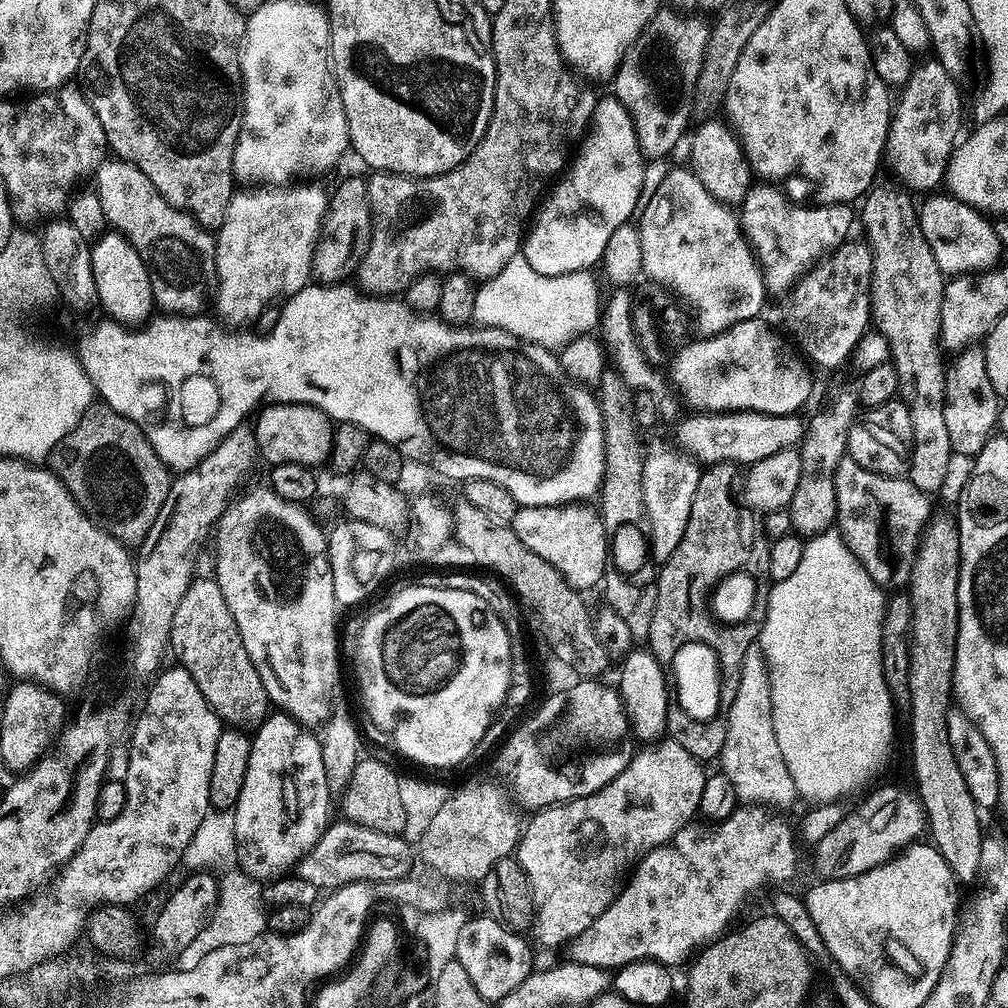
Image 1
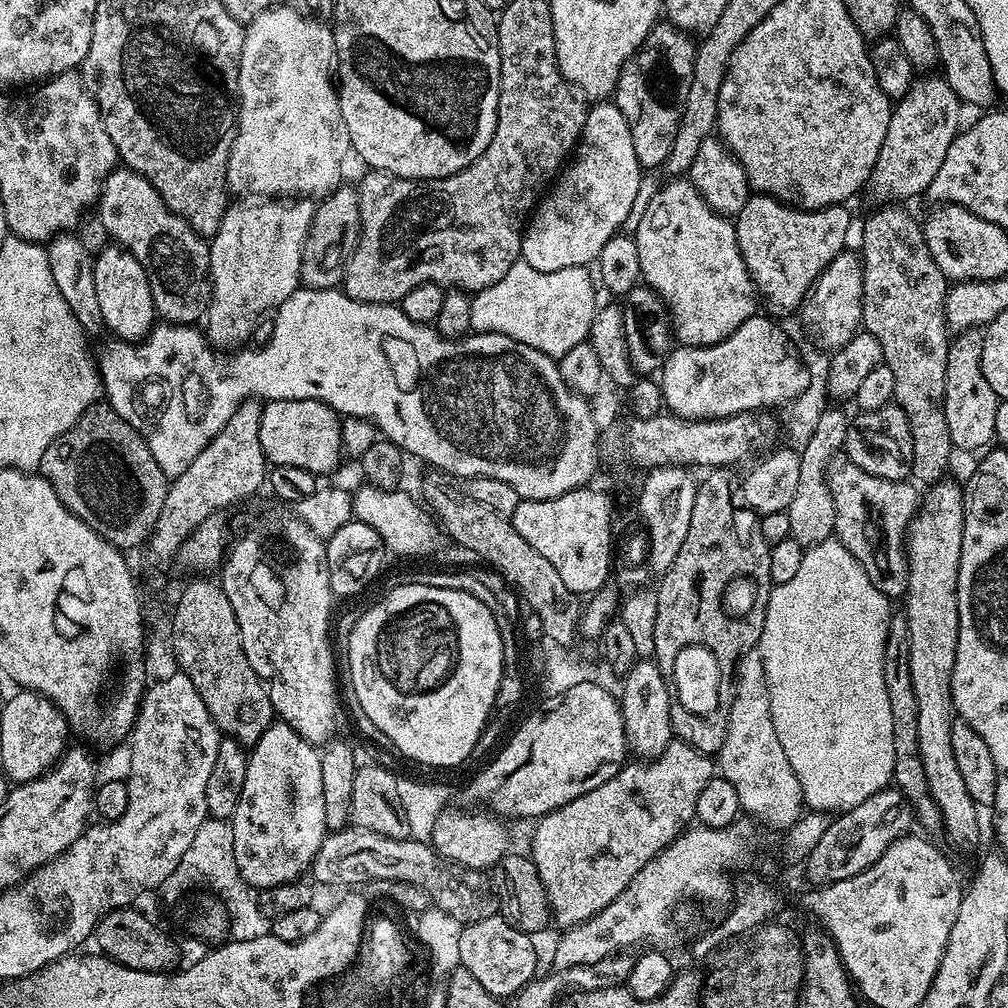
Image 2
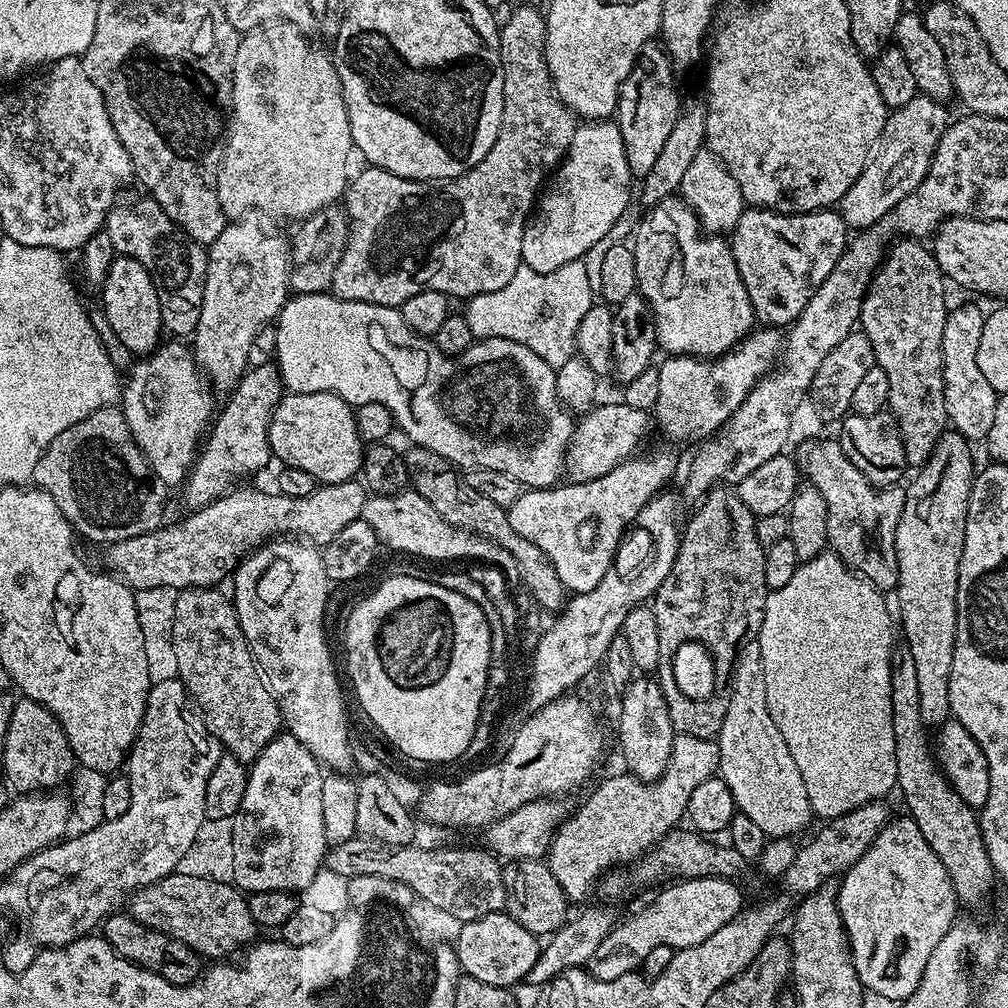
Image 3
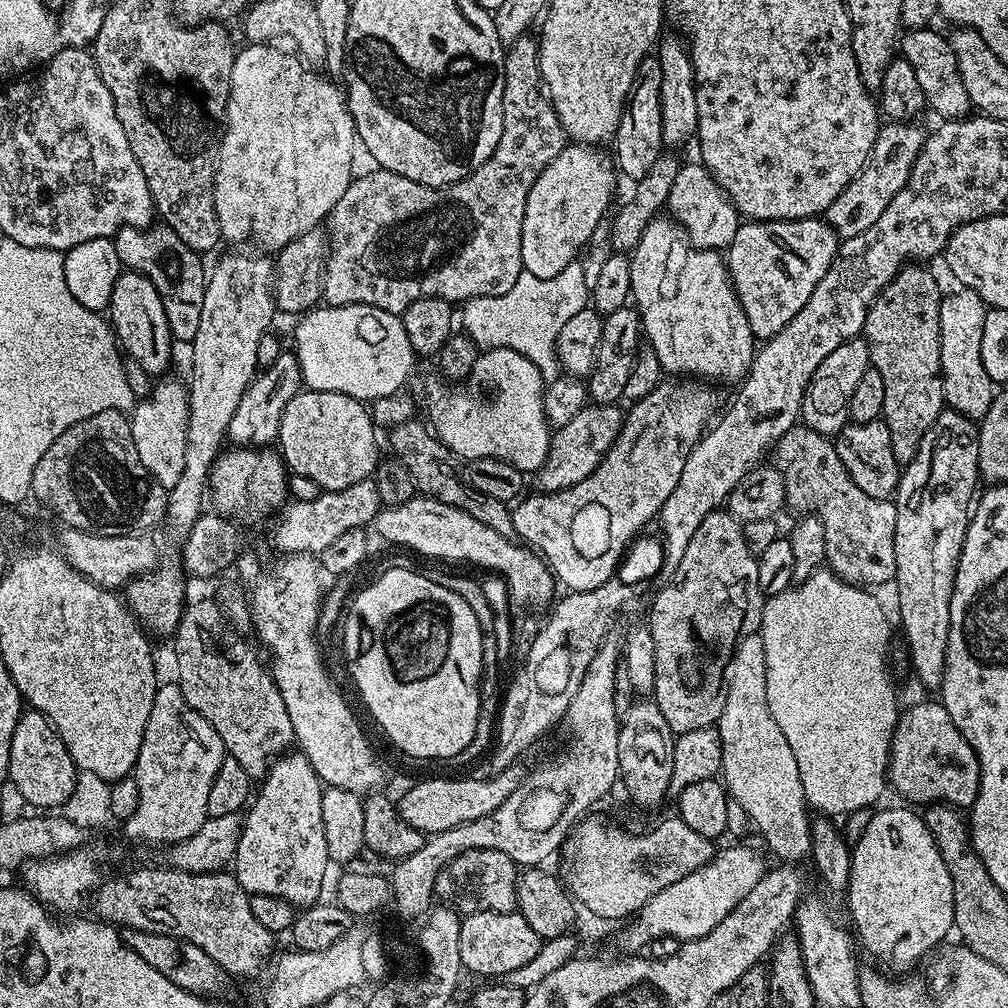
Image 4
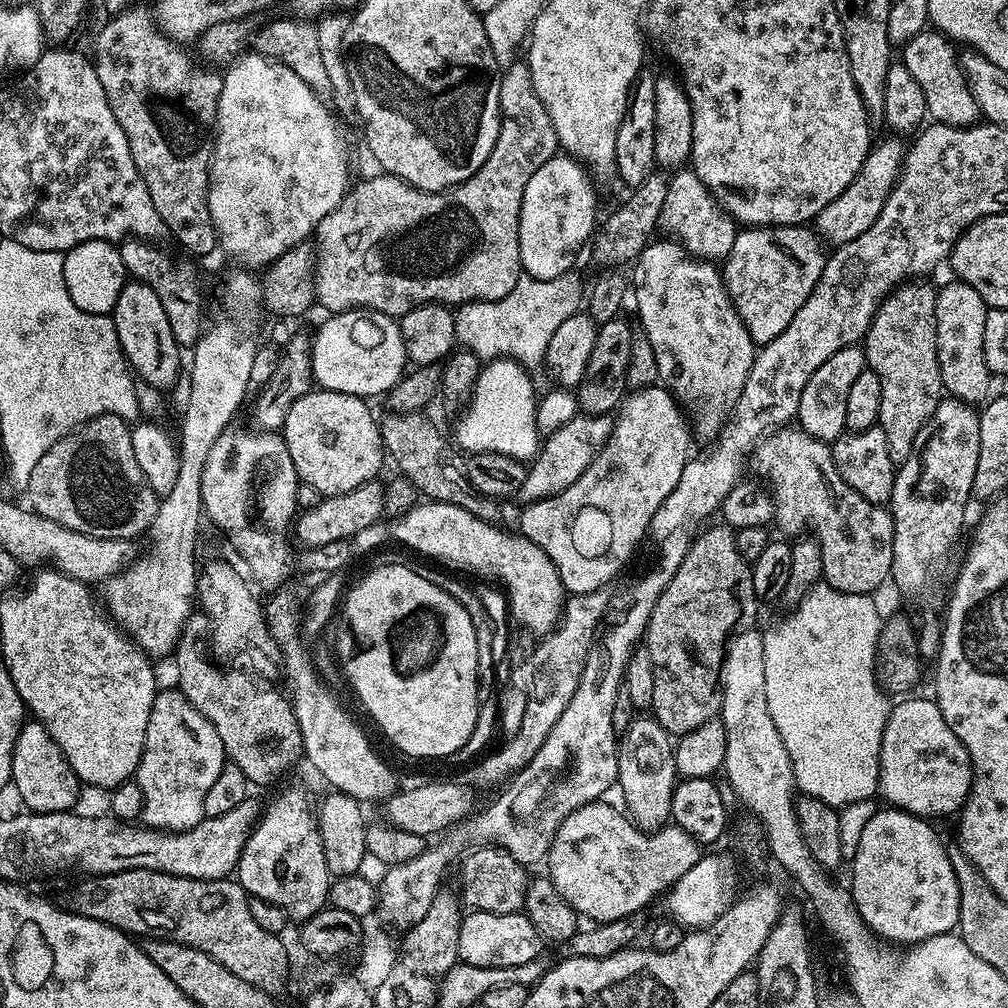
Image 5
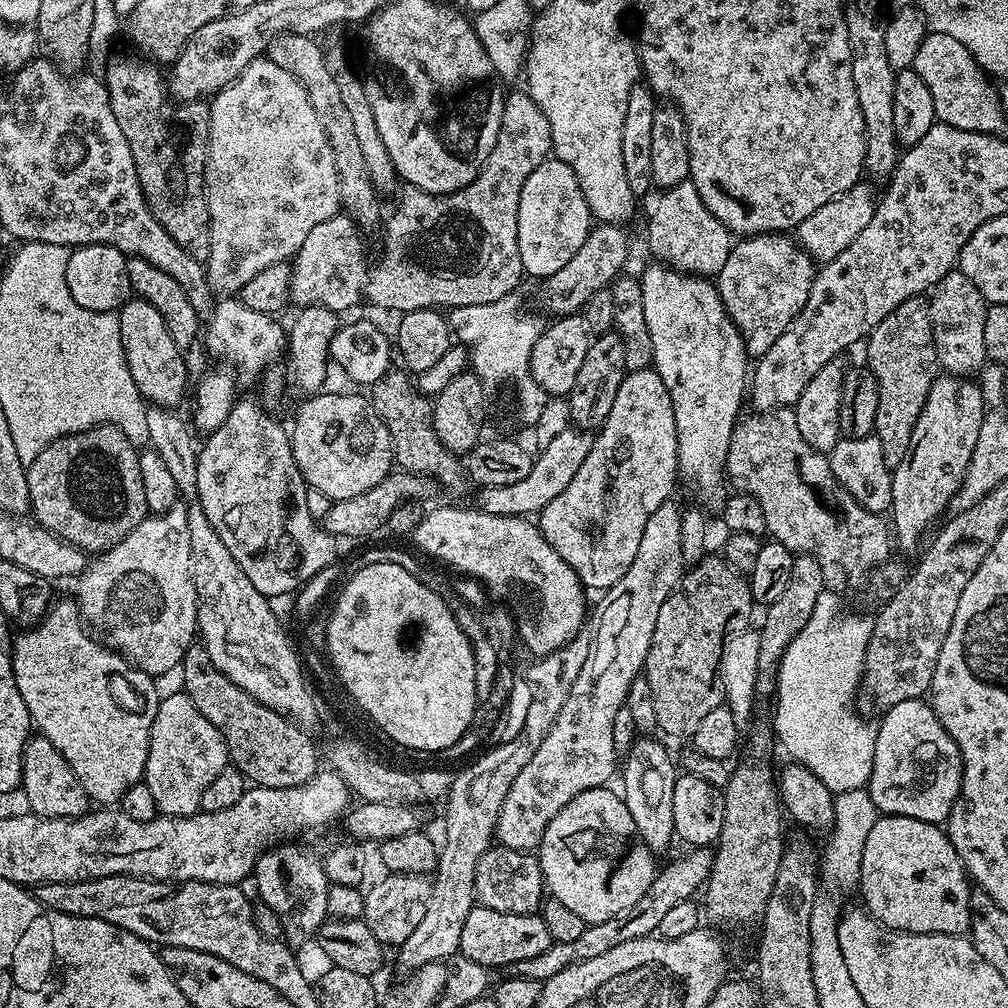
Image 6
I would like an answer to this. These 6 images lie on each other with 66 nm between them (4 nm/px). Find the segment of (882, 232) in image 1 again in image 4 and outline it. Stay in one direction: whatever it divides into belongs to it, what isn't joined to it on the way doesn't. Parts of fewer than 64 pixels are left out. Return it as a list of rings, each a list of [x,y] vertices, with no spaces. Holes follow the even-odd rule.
[[[913,262],[904,265],[900,269],[900,273],[887,285],[878,295],[876,301],[870,306],[868,317],[864,323],[864,331],[862,337],[869,346],[869,358],[871,367],[878,370],[878,374],[882,374],[882,383],[886,386],[886,402],[884,403],[884,415],[882,417],[884,425],[890,430],[890,444],[894,446],[894,458],[902,466],[909,464],[914,458],[914,454],[918,454],[918,446],[922,442],[922,438],[926,434],[926,430],[930,430],[930,426],[934,426],[934,422],[938,418],[940,412],[945,411],[946,401],[944,399],[944,382],[940,379],[940,331],[938,330],[938,314],[940,313],[940,302],[942,299],[942,291],[940,292],[940,284],[936,281],[934,273],[920,262]]]

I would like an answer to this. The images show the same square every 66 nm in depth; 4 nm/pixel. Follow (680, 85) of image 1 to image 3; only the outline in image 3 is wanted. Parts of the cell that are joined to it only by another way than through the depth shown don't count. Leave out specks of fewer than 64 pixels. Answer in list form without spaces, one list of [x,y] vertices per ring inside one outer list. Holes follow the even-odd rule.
[[[653,42],[641,50],[630,74],[626,74],[622,82],[614,122],[620,127],[626,146],[626,162],[633,177],[643,178],[650,174],[662,146],[666,146],[666,138],[670,138],[670,130],[674,130],[674,122],[680,117],[682,99],[676,93],[676,76],[677,69],[673,68],[668,53],[659,43]]]

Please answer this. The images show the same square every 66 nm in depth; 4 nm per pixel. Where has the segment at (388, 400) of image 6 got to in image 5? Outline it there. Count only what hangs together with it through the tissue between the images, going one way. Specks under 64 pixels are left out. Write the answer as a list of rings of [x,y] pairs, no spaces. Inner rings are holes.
[[[389,411],[385,420],[379,421],[380,437],[384,443],[384,451],[396,463],[396,468],[403,479],[416,487],[416,491],[423,494],[429,501],[441,504],[453,504],[465,508],[483,520],[499,521],[500,508],[491,496],[484,496],[476,491],[475,486],[468,481],[465,461],[461,453],[436,429],[432,420],[424,417],[423,411],[396,412]]]

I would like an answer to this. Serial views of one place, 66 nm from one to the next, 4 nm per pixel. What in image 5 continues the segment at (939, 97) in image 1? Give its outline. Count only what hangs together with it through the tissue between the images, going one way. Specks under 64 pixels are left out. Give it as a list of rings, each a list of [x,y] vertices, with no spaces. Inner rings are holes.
[[[892,139],[896,140],[884,140],[877,148],[875,145],[862,162],[862,170],[858,170],[856,181],[846,186],[846,190],[842,190],[842,194],[838,194],[838,198],[834,198],[830,206],[826,206],[817,214],[814,228],[825,245],[839,246],[854,242],[854,238],[858,238],[858,234],[866,234],[866,230],[874,226],[874,218],[882,214],[882,206],[886,206],[886,198],[896,184],[906,151],[905,141],[900,141],[903,139]]]

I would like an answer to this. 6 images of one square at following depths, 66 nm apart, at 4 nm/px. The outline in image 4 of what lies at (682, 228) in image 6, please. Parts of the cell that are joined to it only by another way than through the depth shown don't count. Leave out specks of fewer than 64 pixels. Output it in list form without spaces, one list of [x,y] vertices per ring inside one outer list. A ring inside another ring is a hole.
[[[699,162],[681,163],[678,178],[674,178],[674,186],[670,190],[666,212],[683,228],[685,236],[695,248],[705,248],[711,252],[727,250],[730,242],[734,242],[734,234],[738,234],[742,223],[742,217],[728,195]]]

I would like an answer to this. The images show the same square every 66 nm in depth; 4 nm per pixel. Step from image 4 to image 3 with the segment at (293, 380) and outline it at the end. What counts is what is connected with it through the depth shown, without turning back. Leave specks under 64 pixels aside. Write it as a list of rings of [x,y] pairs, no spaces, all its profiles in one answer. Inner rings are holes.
[[[272,362],[260,363],[264,364],[258,365],[257,368],[256,365],[249,367],[236,387],[227,393],[225,400],[228,401],[225,402],[224,409],[221,412],[219,409],[218,415],[215,417],[214,423],[199,449],[198,455],[182,485],[184,500],[189,504],[187,506],[189,509],[205,508],[207,504],[213,504],[217,498],[223,496],[233,485],[240,482],[235,482],[235,480],[240,480],[243,476],[250,475],[251,472],[262,471],[267,466],[268,460],[273,459],[272,447],[268,441],[268,427],[270,426],[270,418],[278,406],[280,397],[285,395],[286,389],[284,381],[280,379],[279,367]]]

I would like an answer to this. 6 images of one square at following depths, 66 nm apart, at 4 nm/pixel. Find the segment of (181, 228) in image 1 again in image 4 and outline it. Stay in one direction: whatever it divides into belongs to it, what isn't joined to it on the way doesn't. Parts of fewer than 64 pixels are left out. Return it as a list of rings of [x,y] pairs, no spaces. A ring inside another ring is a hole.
[[[163,222],[153,223],[146,228],[135,228],[134,226],[120,228],[116,231],[114,239],[121,265],[127,271],[142,274],[146,278],[150,278],[150,282],[154,282],[154,290],[158,290],[158,298],[162,298],[162,310],[166,310],[166,322],[172,331],[173,341],[192,341],[194,334],[198,334],[199,324],[202,323],[202,298],[206,283],[206,264],[204,268],[203,262],[200,261],[203,260],[201,253],[186,247],[182,238],[178,238],[178,234],[174,234],[174,230],[170,230],[168,225]]]

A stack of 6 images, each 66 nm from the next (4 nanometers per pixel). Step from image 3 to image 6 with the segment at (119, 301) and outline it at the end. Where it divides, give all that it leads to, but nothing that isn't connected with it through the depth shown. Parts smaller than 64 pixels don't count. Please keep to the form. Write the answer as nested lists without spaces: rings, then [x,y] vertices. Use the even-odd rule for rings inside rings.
[[[133,298],[118,310],[120,329],[122,330],[122,346],[126,350],[126,362],[130,366],[130,374],[134,378],[134,386],[142,393],[149,405],[158,408],[175,409],[176,403],[190,387],[188,371],[184,365],[184,352],[170,338],[170,330],[166,330],[166,322],[162,322],[162,314],[150,306],[150,302]]]

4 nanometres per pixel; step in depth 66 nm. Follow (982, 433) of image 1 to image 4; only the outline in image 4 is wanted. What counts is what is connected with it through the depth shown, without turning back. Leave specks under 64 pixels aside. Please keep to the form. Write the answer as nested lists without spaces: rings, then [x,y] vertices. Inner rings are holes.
[[[960,286],[943,297],[938,314],[940,331],[940,379],[944,382],[944,399],[953,412],[969,416],[979,422],[990,410],[994,395],[994,381],[982,366],[982,322],[986,322],[988,308],[974,290]]]

